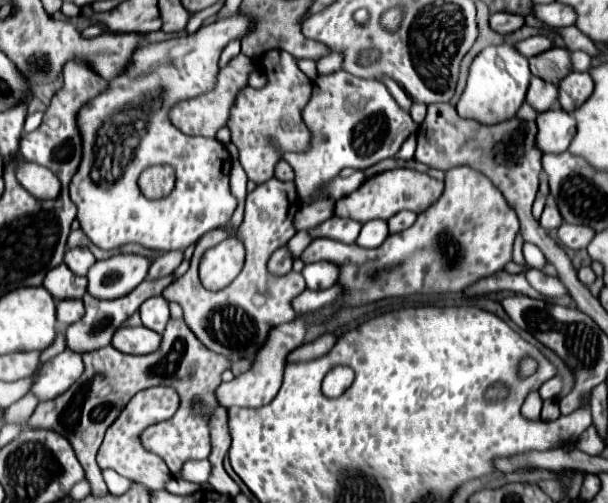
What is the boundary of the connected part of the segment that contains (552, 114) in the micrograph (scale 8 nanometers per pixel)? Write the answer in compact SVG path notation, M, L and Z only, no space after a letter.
M555 107L543 115L537 115L537 143L543 153L561 153L569 147L575 135L575 119L571 113Z

